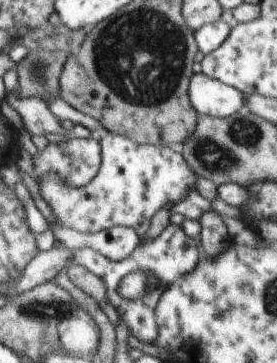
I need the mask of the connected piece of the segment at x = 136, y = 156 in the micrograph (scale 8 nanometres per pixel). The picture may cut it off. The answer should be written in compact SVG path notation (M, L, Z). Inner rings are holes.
M109 130L99 142L102 146L102 166L88 186L70 186L58 172L44 172L39 177L39 194L52 208L56 222L62 226L84 233L126 226L134 228L138 236L144 236L164 206L183 202L190 190L197 188L199 176L184 158L181 149L142 146L126 138L126 135Z

